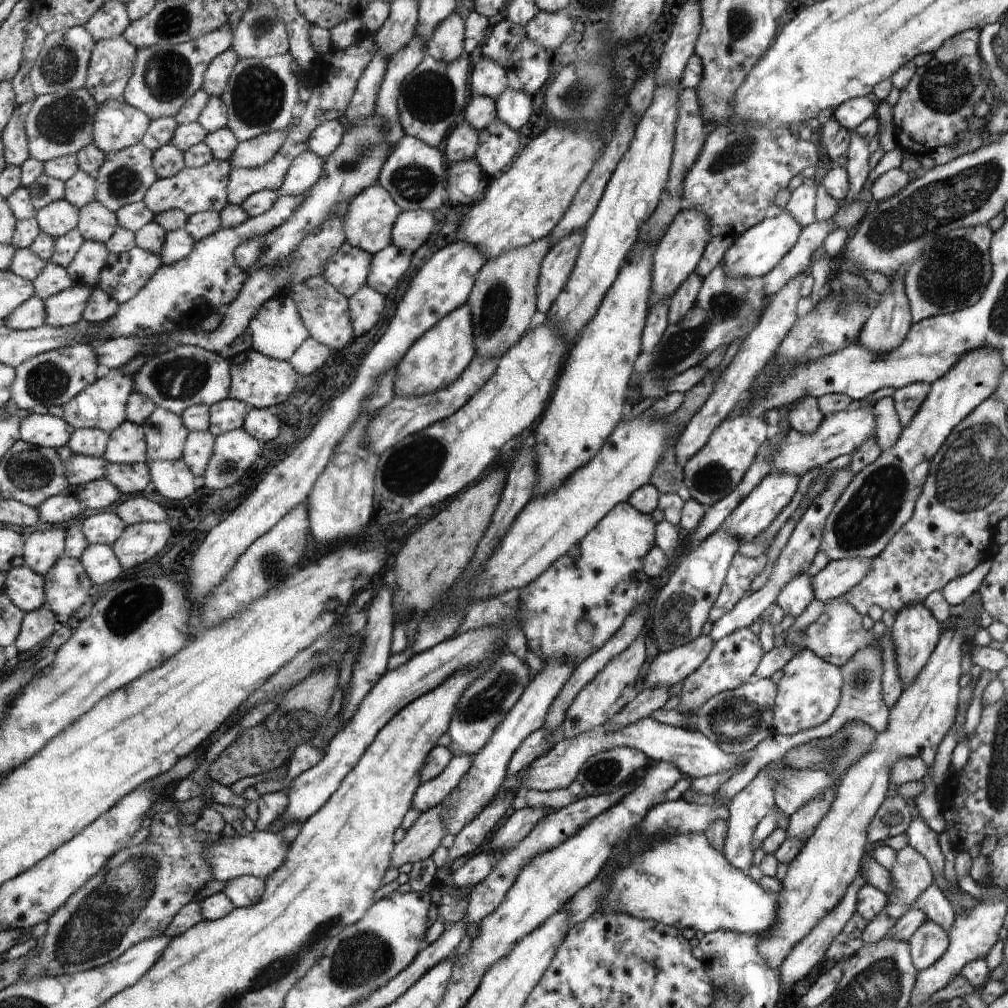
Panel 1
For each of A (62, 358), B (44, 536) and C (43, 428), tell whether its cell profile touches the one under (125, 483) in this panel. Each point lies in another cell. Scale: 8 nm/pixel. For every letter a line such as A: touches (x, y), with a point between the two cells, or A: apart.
A: apart
B: apart
C: apart

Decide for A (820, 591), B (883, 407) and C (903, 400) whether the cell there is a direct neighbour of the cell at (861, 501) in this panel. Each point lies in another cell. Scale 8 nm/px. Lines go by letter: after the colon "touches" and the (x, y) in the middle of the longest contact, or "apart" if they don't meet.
A: touches (851, 558)
B: touches (895, 441)
C: touches (919, 407)

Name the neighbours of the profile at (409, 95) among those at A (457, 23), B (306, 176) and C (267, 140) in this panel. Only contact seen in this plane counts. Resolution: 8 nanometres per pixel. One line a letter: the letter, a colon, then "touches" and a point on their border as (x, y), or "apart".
A: touches (442, 60)
B: apart
C: apart

